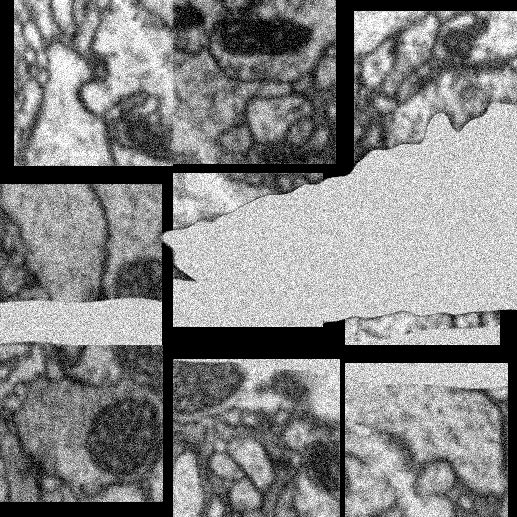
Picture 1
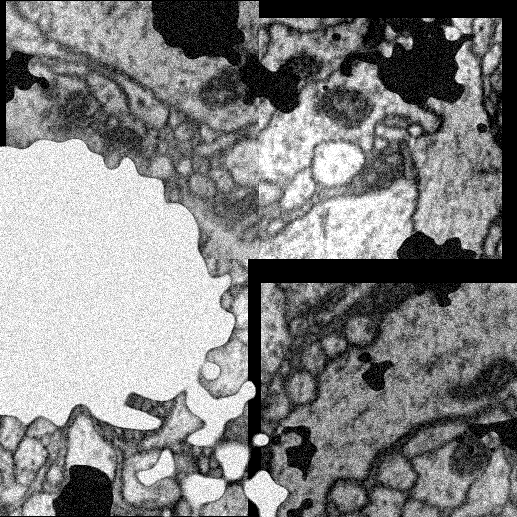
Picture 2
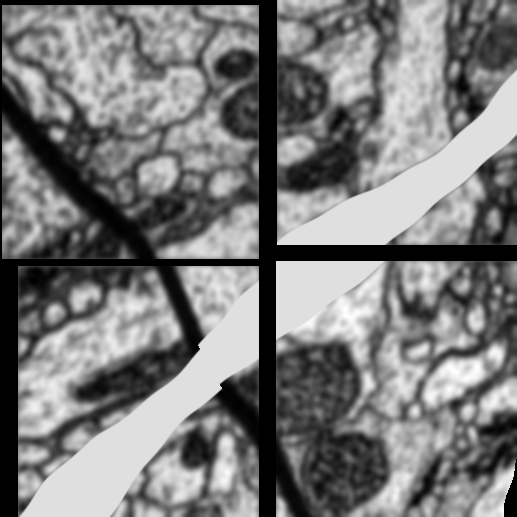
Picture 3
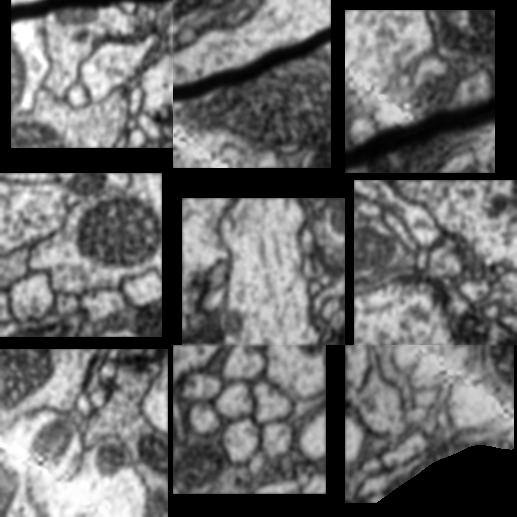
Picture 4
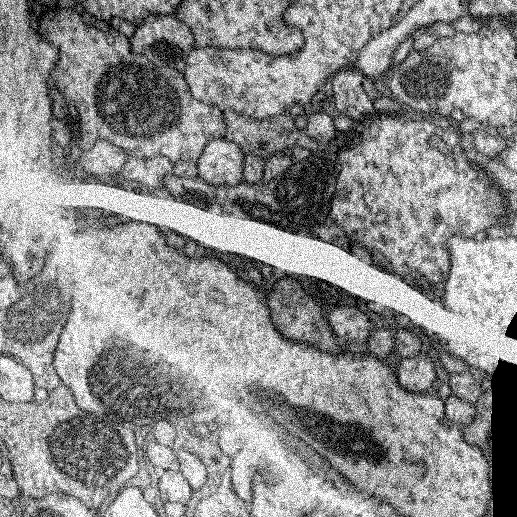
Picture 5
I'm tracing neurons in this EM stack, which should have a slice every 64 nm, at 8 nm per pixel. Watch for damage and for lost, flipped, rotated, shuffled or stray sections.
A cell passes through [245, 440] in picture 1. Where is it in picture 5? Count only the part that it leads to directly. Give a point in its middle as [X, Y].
[192, 467]

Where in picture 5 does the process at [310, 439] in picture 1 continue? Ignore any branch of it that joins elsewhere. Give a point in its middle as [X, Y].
[232, 440]

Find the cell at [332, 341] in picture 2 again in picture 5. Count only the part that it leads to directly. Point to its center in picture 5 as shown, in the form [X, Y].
[381, 342]

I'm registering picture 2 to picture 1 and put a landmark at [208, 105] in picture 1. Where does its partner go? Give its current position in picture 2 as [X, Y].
[285, 156]

